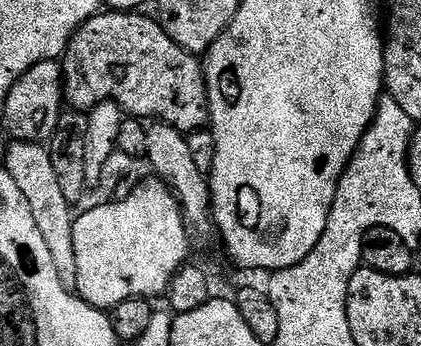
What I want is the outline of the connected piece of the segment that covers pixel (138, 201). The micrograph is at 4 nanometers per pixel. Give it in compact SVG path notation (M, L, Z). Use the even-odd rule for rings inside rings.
M146 178L136 190L132 190L132 194L128 194L128 198L102 203L106 204L88 209L74 221L72 242L76 246L77 295L99 310L113 310L125 300L165 297L170 291L172 278L187 263L189 256L186 255L192 241L178 198L171 192L169 184L161 178Z

